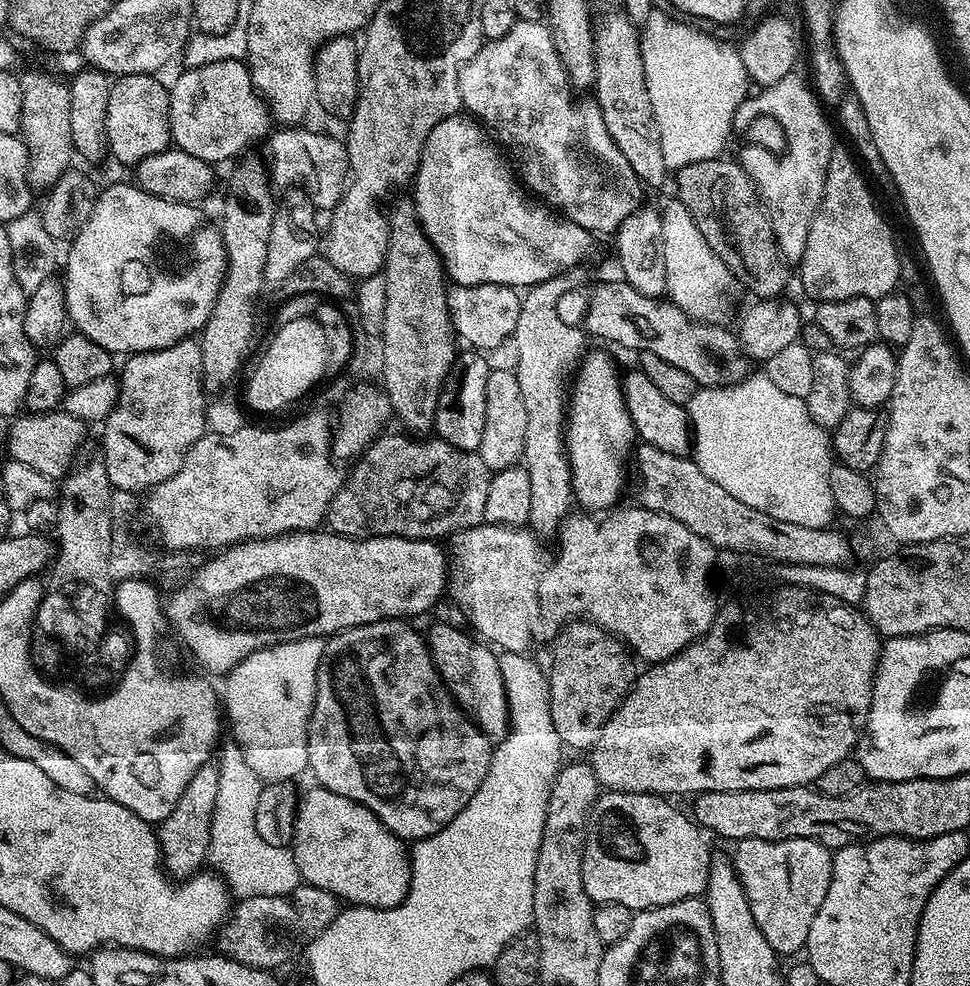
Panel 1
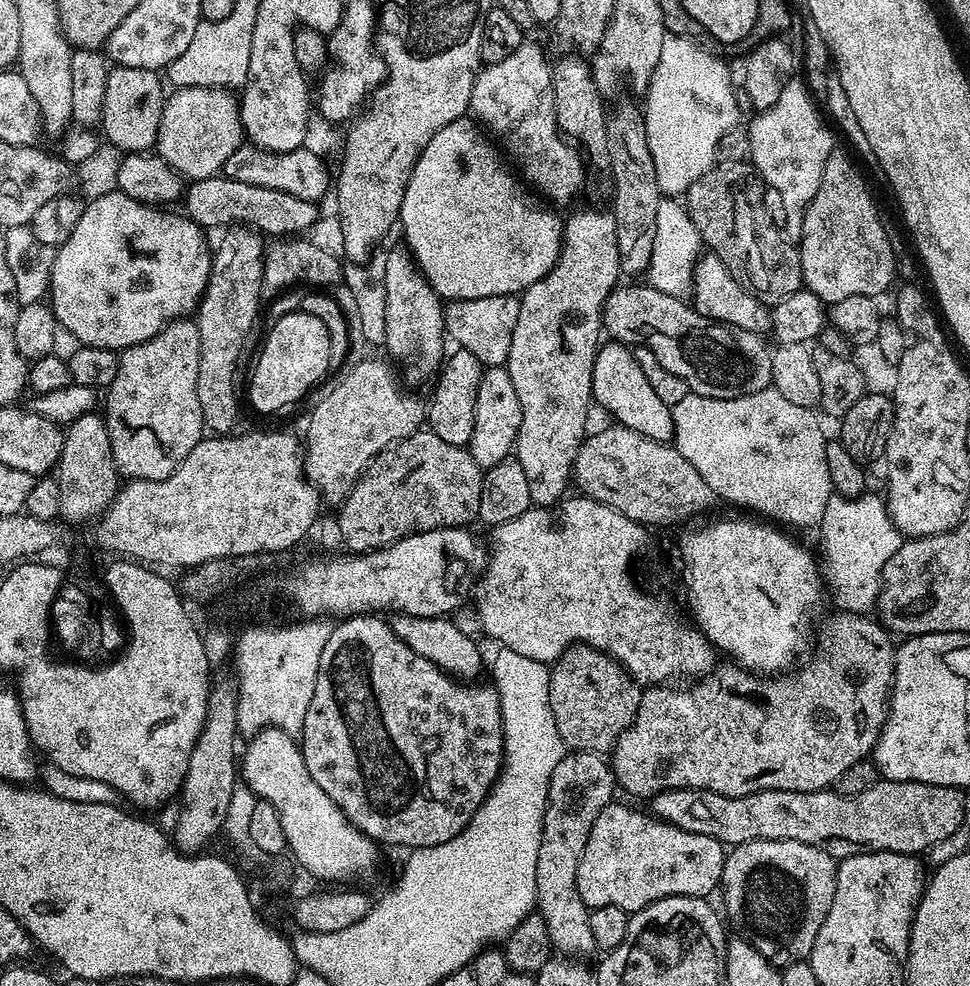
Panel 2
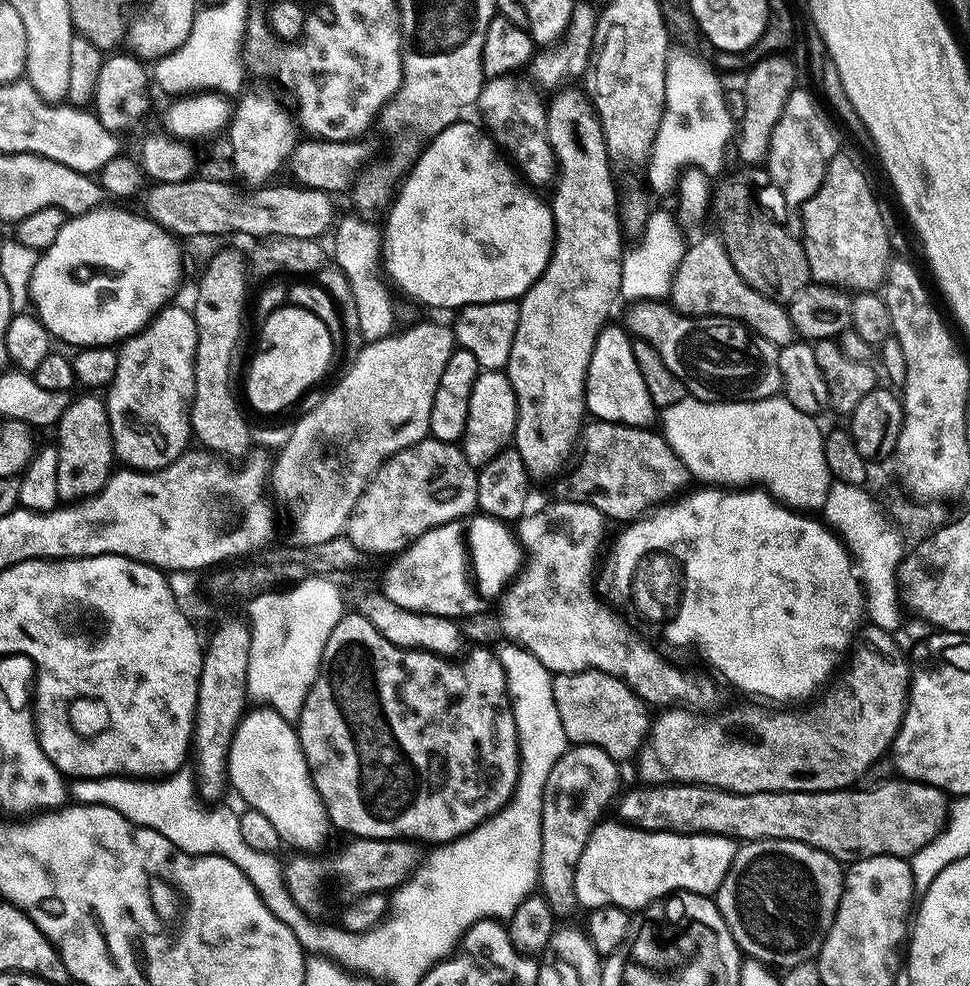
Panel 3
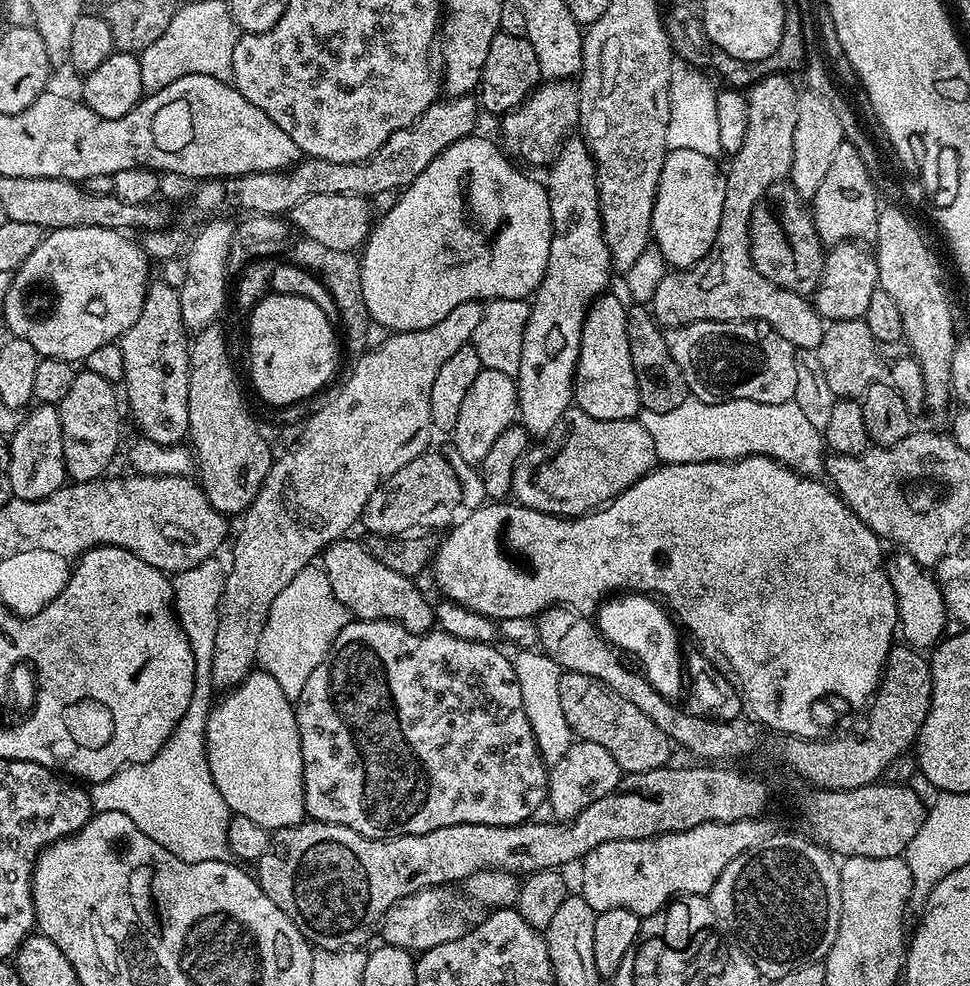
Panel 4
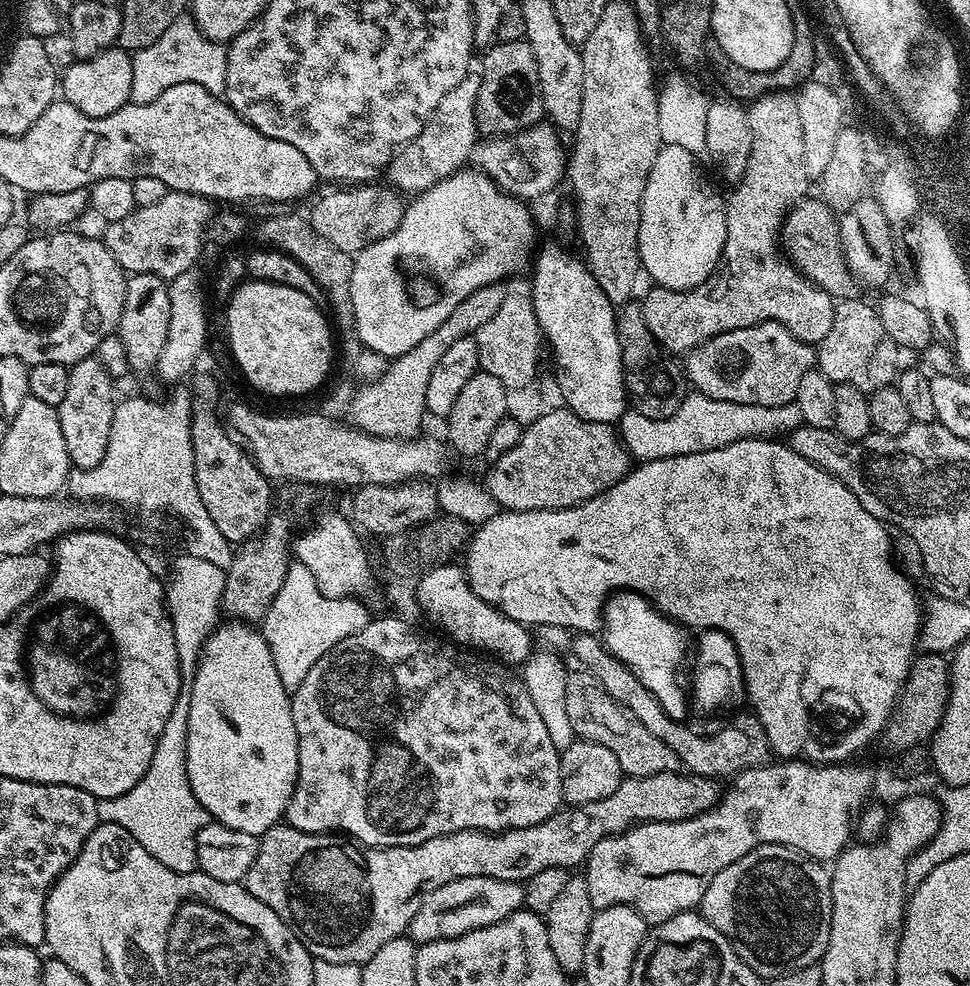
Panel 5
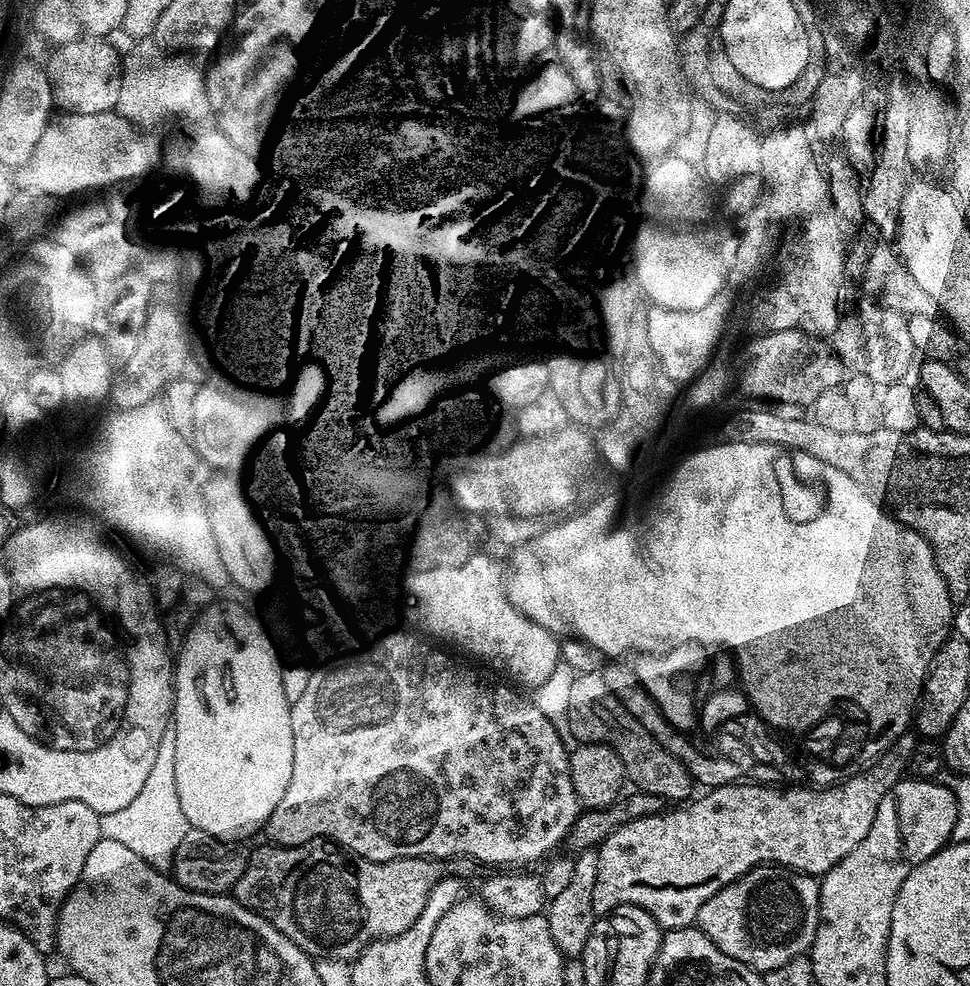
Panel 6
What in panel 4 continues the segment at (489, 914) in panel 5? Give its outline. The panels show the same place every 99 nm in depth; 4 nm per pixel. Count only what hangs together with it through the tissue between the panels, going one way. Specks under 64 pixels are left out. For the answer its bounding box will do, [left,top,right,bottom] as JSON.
[378,886,473,954]

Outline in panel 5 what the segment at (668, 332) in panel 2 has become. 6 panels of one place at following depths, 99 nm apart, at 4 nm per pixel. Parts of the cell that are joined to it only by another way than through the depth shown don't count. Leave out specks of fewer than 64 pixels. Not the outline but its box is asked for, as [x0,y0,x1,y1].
[682,320,816,406]

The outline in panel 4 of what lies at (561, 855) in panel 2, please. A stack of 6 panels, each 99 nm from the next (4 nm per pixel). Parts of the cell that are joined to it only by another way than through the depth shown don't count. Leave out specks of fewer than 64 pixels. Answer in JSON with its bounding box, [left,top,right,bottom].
[547,739,621,821]

